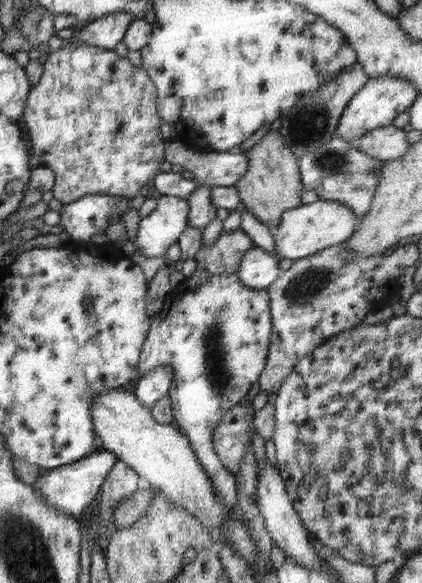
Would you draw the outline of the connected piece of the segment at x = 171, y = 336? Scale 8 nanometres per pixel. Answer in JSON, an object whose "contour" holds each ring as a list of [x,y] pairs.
{"contour":[[[239,227],[237,230],[234,231],[222,231],[222,233],[215,239],[215,242],[213,242],[212,245],[209,245],[208,247],[201,247],[198,251],[197,254],[195,255],[195,262],[197,262],[195,271],[193,272],[193,274],[191,274],[191,276],[183,279],[182,282],[178,283],[178,286],[175,287],[170,294],[167,296],[167,298],[165,298],[164,300],[162,300],[162,309],[160,310],[160,312],[158,312],[158,314],[155,316],[156,319],[152,322],[151,328],[150,328],[150,332],[148,334],[148,337],[146,338],[146,342],[145,342],[145,347],[142,349],[141,352],[141,360],[138,362],[137,364],[137,373],[142,376],[144,374],[147,374],[148,372],[151,372],[151,370],[153,369],[158,369],[160,366],[172,366],[173,369],[173,382],[171,382],[171,388],[169,389],[168,392],[168,396],[169,399],[171,399],[171,405],[173,406],[173,417],[174,417],[174,425],[175,427],[182,432],[183,435],[187,436],[187,439],[190,440],[190,446],[192,448],[194,448],[195,454],[198,455],[198,458],[200,459],[200,462],[202,462],[202,466],[203,468],[206,468],[207,470],[207,475],[210,476],[212,482],[214,482],[214,490],[217,491],[217,495],[218,498],[222,499],[223,503],[226,503],[226,508],[235,508],[237,509],[237,513],[239,513],[239,508],[237,508],[238,504],[237,504],[237,495],[236,495],[236,485],[237,482],[234,478],[233,475],[231,475],[230,471],[227,471],[225,467],[223,467],[222,464],[222,460],[218,457],[218,453],[214,450],[214,431],[217,429],[219,423],[222,422],[223,418],[226,417],[226,415],[228,413],[230,413],[230,410],[232,408],[234,408],[236,405],[239,405],[239,403],[245,401],[245,398],[248,397],[249,394],[249,390],[251,390],[251,386],[253,386],[253,384],[255,384],[255,382],[258,381],[258,378],[262,376],[262,373],[265,372],[265,368],[266,368],[266,360],[267,357],[269,356],[269,348],[270,348],[270,338],[273,336],[273,315],[270,313],[270,295],[269,295],[269,291],[265,290],[265,289],[252,289],[251,287],[248,287],[246,284],[244,284],[242,282],[242,279],[239,278],[238,275],[238,270],[241,268],[241,262],[242,262],[242,258],[246,256],[247,253],[250,252],[250,250],[254,247],[254,239],[251,238],[251,236],[249,234],[247,234],[247,232],[245,230],[243,230],[241,227]]]}

